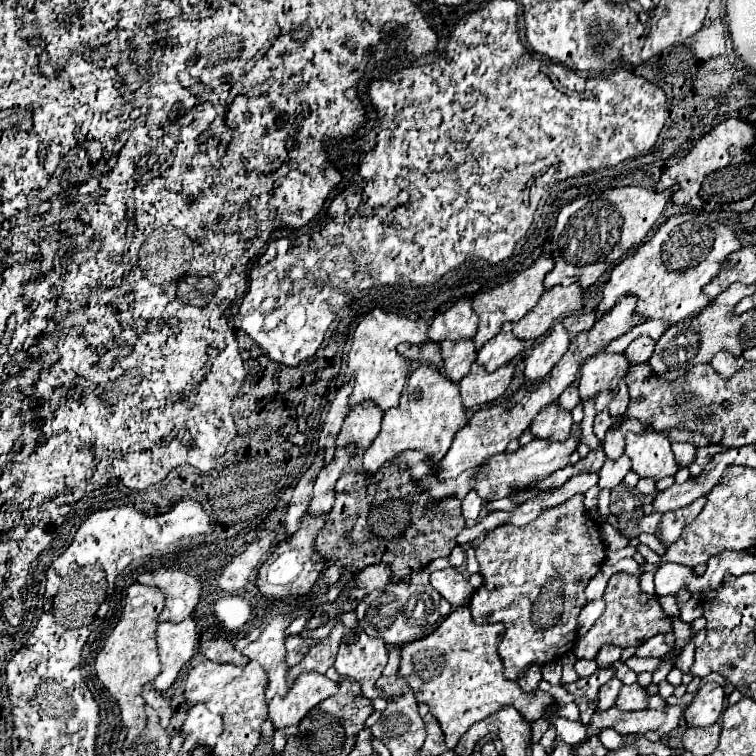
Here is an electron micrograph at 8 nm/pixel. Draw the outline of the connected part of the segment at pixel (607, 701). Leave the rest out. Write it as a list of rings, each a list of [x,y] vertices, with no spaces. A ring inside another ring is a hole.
[[[616,677],[610,679],[608,683],[604,683],[604,685],[600,687],[600,705],[614,705],[620,687],[622,687],[622,681],[616,679]]]

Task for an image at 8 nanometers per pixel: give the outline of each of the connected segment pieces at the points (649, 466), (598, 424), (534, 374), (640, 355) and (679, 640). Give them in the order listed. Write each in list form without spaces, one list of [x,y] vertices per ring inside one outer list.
[[[652,429],[638,435],[626,435],[626,455],[632,459],[632,469],[640,477],[658,481],[662,477],[672,477],[678,471],[668,437]]]
[[[608,411],[598,413],[598,415],[596,415],[596,421],[594,421],[594,435],[602,441],[602,439],[604,439],[604,435],[612,429],[612,423],[614,423],[614,419],[610,417],[610,413],[608,413]]]
[[[558,321],[546,339],[530,353],[526,359],[524,367],[524,377],[526,379],[542,379],[550,373],[550,369],[562,359],[562,355],[568,351],[570,345],[570,335],[564,329],[564,325]]]
[[[642,335],[638,339],[634,339],[630,343],[630,347],[626,349],[626,357],[628,361],[634,365],[634,363],[646,363],[654,351],[654,341],[648,337],[648,335]]]
[[[674,619],[674,635],[676,635],[676,647],[684,647],[690,637],[692,637],[692,629],[688,623],[684,623],[682,619]]]

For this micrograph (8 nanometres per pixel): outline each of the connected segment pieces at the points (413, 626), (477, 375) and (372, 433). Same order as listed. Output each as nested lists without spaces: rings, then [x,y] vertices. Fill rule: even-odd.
[[[420,569],[414,575],[410,575],[408,581],[396,581],[382,591],[372,591],[370,595],[366,595],[356,609],[360,627],[368,635],[384,639],[388,645],[406,645],[414,639],[430,635],[430,631],[438,627],[442,615],[440,615],[440,593],[430,585],[428,577],[430,573],[426,569]]]
[[[472,363],[472,371],[460,381],[460,395],[466,409],[478,409],[498,401],[514,375],[514,365],[506,363],[494,373],[488,373],[482,365]]]
[[[364,403],[362,407],[350,409],[350,413],[340,429],[336,445],[346,447],[346,445],[356,443],[358,453],[364,453],[364,449],[370,447],[370,443],[376,439],[376,435],[380,431],[382,415],[384,415],[382,409],[374,407],[372,403]]]

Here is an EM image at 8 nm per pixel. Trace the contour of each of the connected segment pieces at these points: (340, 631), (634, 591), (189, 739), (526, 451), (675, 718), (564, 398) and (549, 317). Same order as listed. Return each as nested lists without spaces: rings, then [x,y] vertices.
[[[338,623],[338,625],[334,627],[334,631],[330,633],[328,639],[322,639],[318,645],[310,647],[310,653],[304,657],[304,661],[302,661],[300,665],[296,665],[296,667],[290,669],[290,673],[288,673],[288,685],[292,685],[294,679],[296,679],[300,673],[308,673],[308,671],[326,673],[326,669],[334,665],[334,655],[338,653],[342,635],[344,635],[344,627]]]
[[[622,571],[614,573],[608,579],[608,585],[606,585],[602,599],[606,603],[604,613],[596,619],[594,627],[586,635],[582,635],[574,645],[574,655],[578,659],[594,659],[602,645],[630,647],[640,639],[650,639],[652,635],[664,631],[666,619],[662,615],[662,607],[658,605],[658,597],[650,597],[650,595],[642,593],[638,577],[622,573]]]
[[[198,703],[188,711],[180,731],[186,735],[184,751],[192,751],[196,745],[214,747],[218,735],[222,733],[222,715],[216,715],[206,705]]]
[[[570,435],[566,441],[548,441],[548,439],[534,439],[532,443],[520,447],[514,453],[500,453],[494,455],[486,461],[486,465],[480,471],[480,477],[476,479],[476,487],[474,491],[492,501],[492,499],[502,499],[510,493],[512,487],[526,487],[530,483],[536,483],[548,475],[552,475],[558,469],[564,469],[568,465],[570,455],[578,449],[580,445],[580,437],[576,439],[574,435]]]
[[[666,705],[662,711],[644,709],[644,711],[626,713],[626,711],[620,711],[618,707],[610,707],[602,713],[592,715],[592,721],[588,723],[586,739],[598,735],[600,731],[604,731],[608,727],[616,729],[620,735],[644,735],[648,731],[654,731],[660,737],[664,737],[666,733],[670,733],[672,729],[678,727],[678,721],[680,721],[684,709],[686,707]]]
[[[570,385],[562,395],[560,395],[560,399],[558,399],[558,403],[560,403],[560,407],[564,407],[564,409],[574,409],[578,403],[580,403],[580,395],[578,395],[578,387],[576,385]]]
[[[556,285],[540,297],[538,305],[532,311],[528,311],[522,321],[514,323],[514,335],[518,335],[518,339],[524,341],[536,339],[544,335],[556,323],[556,319],[564,317],[566,313],[578,313],[582,309],[582,303],[584,289],[580,285]]]

